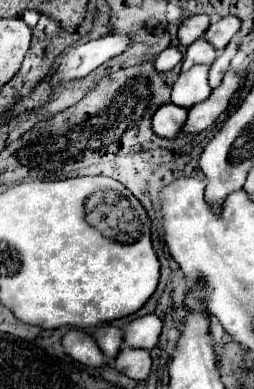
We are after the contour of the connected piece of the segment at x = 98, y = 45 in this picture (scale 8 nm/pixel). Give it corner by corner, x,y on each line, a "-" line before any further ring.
108,34
98,40
90,40
82,46
70,48
68,54
62,58
54,76
58,76
60,82
82,78
82,76
90,74
92,70
96,70
106,60
114,58
116,54
126,52
130,48
130,44
132,44
130,36

